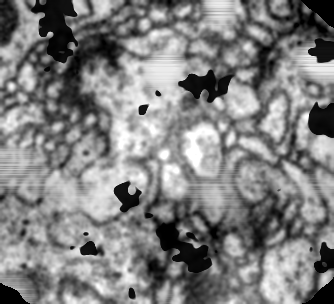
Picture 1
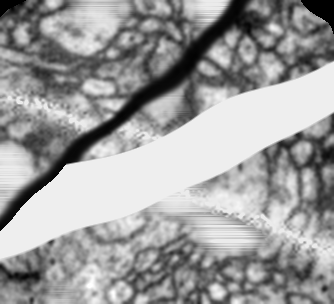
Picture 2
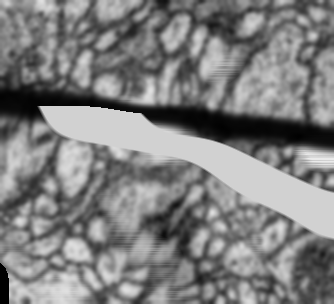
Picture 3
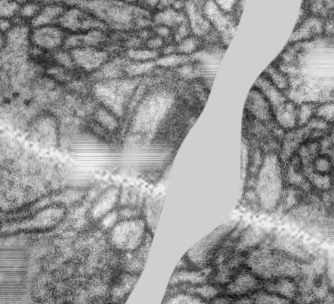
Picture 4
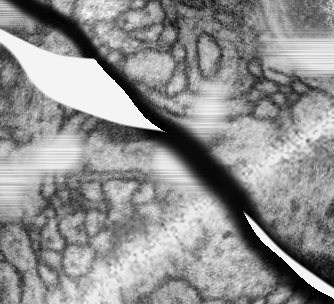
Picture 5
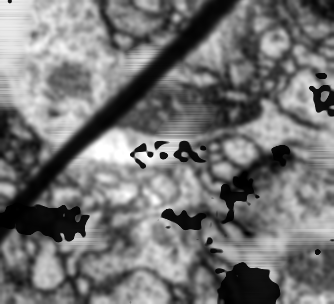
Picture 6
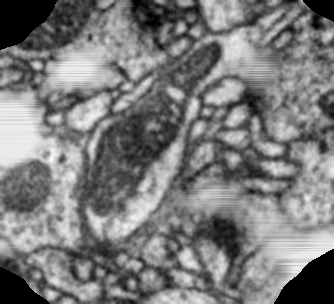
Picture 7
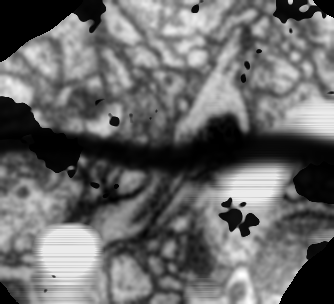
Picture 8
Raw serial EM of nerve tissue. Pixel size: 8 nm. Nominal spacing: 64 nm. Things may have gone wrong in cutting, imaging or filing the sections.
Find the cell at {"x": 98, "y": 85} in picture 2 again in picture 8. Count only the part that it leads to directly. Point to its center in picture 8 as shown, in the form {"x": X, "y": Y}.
{"x": 128, "y": 182}

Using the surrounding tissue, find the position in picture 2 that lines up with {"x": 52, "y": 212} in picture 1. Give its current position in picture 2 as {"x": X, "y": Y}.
{"x": 92, "y": 275}

